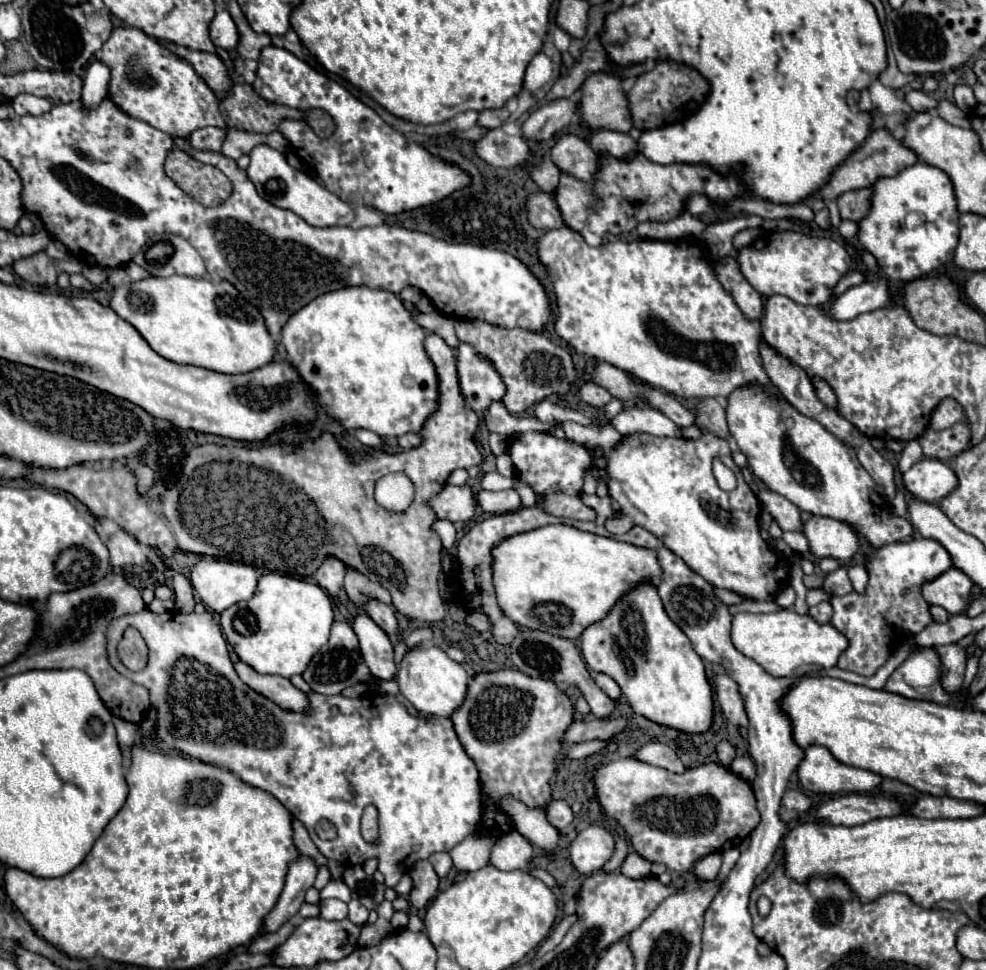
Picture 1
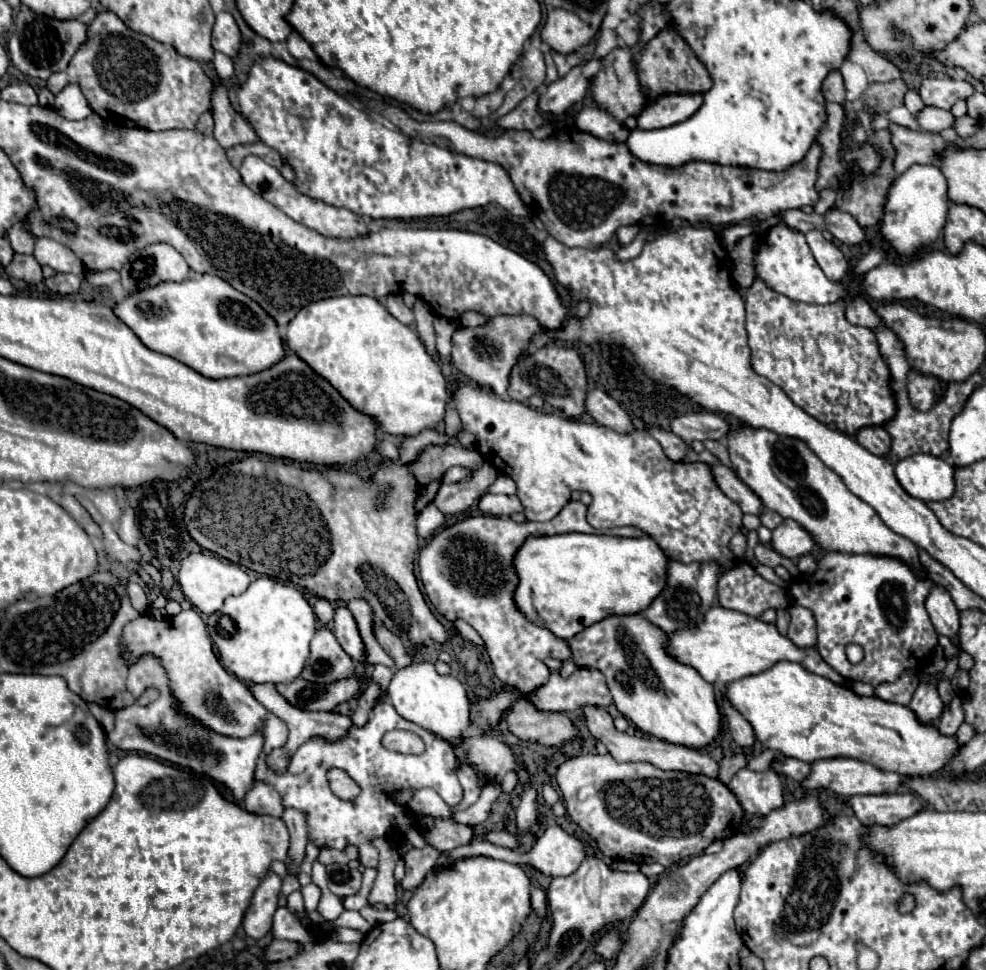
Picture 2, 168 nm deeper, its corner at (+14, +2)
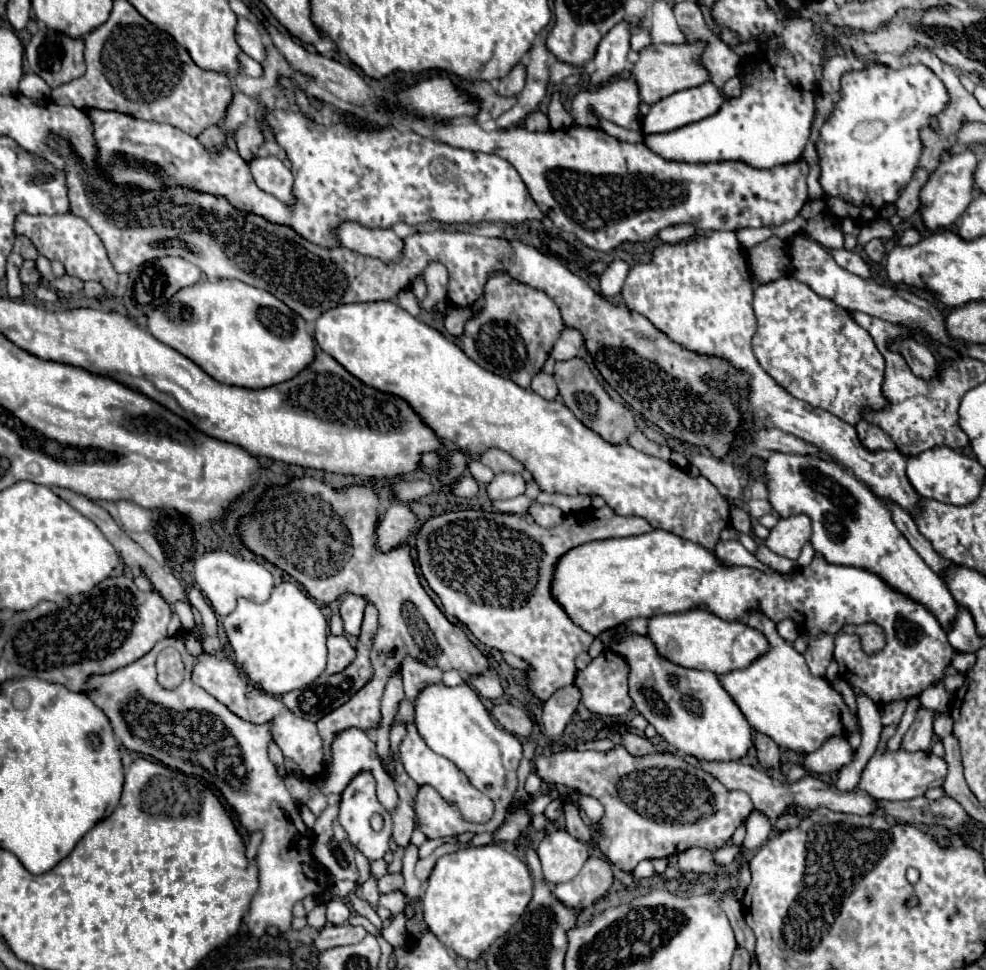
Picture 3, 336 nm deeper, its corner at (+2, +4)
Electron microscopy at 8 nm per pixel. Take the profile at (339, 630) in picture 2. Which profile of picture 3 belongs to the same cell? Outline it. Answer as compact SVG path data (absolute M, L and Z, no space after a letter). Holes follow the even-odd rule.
M345 594L339 604L339 614L343 618L345 632L349 636L359 636L359 628L363 622L363 610L365 610L365 598L357 594Z

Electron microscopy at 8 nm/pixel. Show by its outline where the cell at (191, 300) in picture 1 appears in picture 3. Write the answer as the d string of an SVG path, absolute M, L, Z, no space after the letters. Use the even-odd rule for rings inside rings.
M205 280L183 288L167 304L151 312L147 326L159 342L193 360L217 382L251 390L261 390L291 380L293 374L299 374L305 366L309 366L309 362L313 362L315 354L315 340L307 332L307 322L297 312L289 310L289 306L267 290L253 288L239 280Z

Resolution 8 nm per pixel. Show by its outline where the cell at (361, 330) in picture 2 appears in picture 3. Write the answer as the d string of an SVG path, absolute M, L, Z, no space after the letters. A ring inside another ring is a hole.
M393 302L343 304L331 308L317 320L315 340L321 350L331 354L341 366L345 366L345 370L349 370L367 386L407 400L425 420L425 424L431 426L445 442L457 446L473 458L479 458L489 448L501 448L509 452L533 474L543 492L601 496L617 514L641 516L653 528L673 532L685 540L705 546L707 550L715 548L719 542L719 532L729 526L729 504L707 478L689 478L685 470L673 466L671 462L641 454L629 444L613 446L605 442L599 434L583 426L563 402L549 402L533 390L529 392L517 386L509 378L487 372L439 330L427 326Z

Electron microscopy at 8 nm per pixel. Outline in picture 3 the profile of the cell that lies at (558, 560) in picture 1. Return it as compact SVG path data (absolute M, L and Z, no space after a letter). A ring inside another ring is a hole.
M651 530L647 534L629 536L629 538L597 540L569 550L557 562L551 592L555 600L565 608L567 616L593 636L599 636L605 630L615 628L621 622L631 618L639 618L639 616L651 618L655 614L687 612L693 608L707 608L711 614L727 622L743 620L749 612L761 612L775 624L789 618L797 624L797 630L801 634L807 634L809 638L817 638L821 634L833 634L835 636L833 658L839 664L839 676L853 688L855 694L867 694L877 706L921 696L923 690L935 686L945 678L945 670L951 664L951 656L953 656L953 648L947 642L945 630L925 606L895 592L873 572L853 568L853 566L835 566L829 564L819 554L815 554L809 566L795 570L791 578L783 578L779 572L765 574L757 568L725 566L723 562L717 560L717 556L711 550L705 550L701 544L689 542L665 530ZM867 622L879 624L887 634L887 646L875 656L867 656L861 650L861 642L857 634L841 632L843 626L847 624L859 626Z

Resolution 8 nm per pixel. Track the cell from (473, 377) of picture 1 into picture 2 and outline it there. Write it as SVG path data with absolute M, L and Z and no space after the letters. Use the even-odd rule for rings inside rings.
M497 316L489 320L485 328L459 328L453 334L453 366L471 382L481 388L493 390L495 396L507 400L509 372L515 366L521 352L527 348L529 338L539 332L541 326L531 316Z

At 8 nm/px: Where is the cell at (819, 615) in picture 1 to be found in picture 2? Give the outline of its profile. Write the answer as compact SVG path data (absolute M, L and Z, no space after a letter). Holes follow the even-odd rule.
M791 606L791 624L789 624L789 638L801 646L815 646L817 644L817 632L815 632L815 616L809 608L803 606Z

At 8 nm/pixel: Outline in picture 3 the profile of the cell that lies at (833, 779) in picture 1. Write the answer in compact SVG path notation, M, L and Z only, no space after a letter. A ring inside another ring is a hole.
M895 725L883 728L877 752L867 762L861 782L859 782L859 788L877 800L911 800L911 798L923 796L929 788L941 786L947 776L947 762L931 752L913 752L913 754L905 752L905 750L887 752L885 744L896 733L896 730L897 726Z

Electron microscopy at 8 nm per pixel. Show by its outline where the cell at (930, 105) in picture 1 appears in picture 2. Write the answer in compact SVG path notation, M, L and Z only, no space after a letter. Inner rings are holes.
M925 106L921 112L917 112L917 122L927 132L941 132L945 128L953 126L953 114L941 108L929 108Z

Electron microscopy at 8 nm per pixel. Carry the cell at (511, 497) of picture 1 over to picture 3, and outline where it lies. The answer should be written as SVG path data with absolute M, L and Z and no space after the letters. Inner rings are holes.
M533 504L529 508L529 514L533 516L533 520L539 524L539 526L545 526L545 528L551 528L551 526L557 526L565 520L565 514L555 508L555 506L543 506L543 504Z

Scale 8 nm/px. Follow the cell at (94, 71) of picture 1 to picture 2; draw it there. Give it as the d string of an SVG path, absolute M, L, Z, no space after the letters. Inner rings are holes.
M67 84L57 96L55 96L55 104L53 108L65 116L67 120L83 120L87 118L93 110L89 108L89 102L85 100L81 88L77 88L77 84Z

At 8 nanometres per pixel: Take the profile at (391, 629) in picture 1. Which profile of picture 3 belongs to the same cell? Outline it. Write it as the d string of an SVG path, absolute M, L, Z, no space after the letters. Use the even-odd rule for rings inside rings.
M405 658L403 666L401 666L401 676L403 676L403 688L405 688L405 698L409 702L413 702L413 698L417 698L417 694L431 684L439 684L441 682L441 670L439 668L431 668L425 666L419 660L413 658Z

